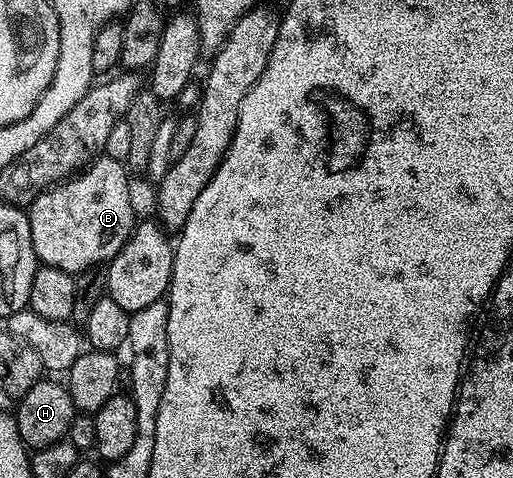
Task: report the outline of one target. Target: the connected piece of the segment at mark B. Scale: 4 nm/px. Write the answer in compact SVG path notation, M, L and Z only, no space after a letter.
M104 154L97 157L92 164L81 169L60 184L54 184L40 192L33 203L28 205L31 242L38 261L44 267L58 268L74 274L104 265L127 242L135 227L133 220L133 200L129 197L129 176L126 165L120 160L113 160Z

